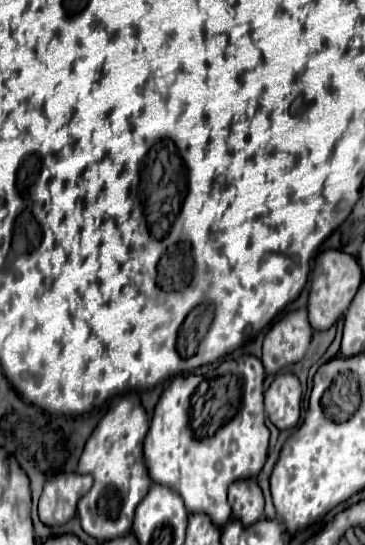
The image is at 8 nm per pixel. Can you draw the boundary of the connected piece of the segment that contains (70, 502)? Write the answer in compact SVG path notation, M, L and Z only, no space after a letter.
M70 472L70 474L58 474L50 482L46 482L38 504L40 522L44 526L54 528L74 518L78 498L86 490L90 490L92 480L94 478L90 478L90 474L82 476L82 474Z

